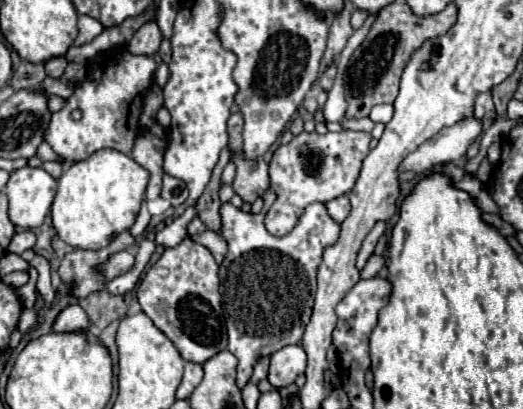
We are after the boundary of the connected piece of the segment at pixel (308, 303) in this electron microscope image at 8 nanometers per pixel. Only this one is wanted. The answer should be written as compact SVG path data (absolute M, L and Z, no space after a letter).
M268 189L260 213L244 213L230 203L220 207L220 235L228 243L228 253L220 263L220 295L226 315L228 351L238 359L236 383L240 389L250 381L258 359L302 339L314 305L310 281L316 281L320 253L338 237L338 225L328 217L322 203L308 205L288 235L270 235L264 227L264 215L272 201L274 191Z

